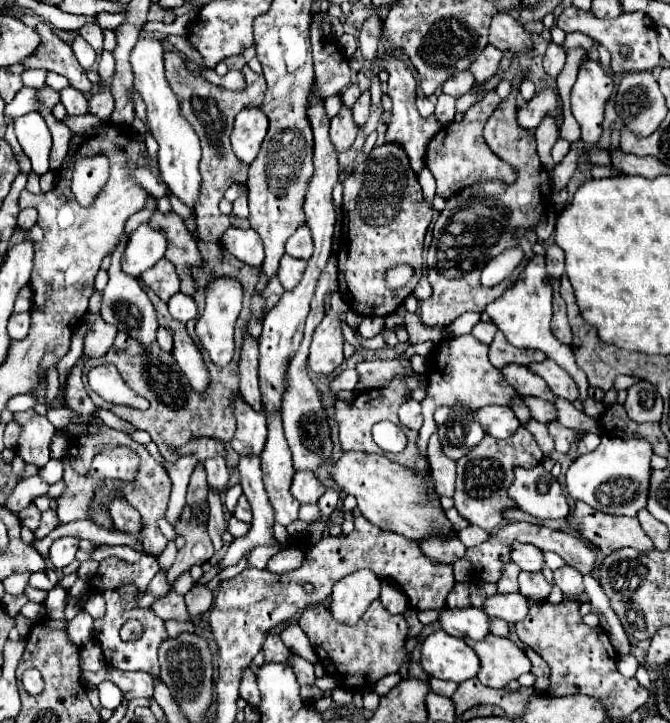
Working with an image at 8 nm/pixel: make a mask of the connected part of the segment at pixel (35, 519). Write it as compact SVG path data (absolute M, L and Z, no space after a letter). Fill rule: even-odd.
M28 505L26 509L22 509L20 513L18 513L18 519L20 519L20 523L24 525L24 527L28 527L28 529L36 529L38 527L38 523L40 523L40 509L36 507L36 505Z

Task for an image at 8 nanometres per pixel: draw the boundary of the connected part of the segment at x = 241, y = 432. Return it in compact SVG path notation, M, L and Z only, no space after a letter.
M236 397L236 433L230 441L238 455L258 457L266 443L266 417L250 409L242 397Z

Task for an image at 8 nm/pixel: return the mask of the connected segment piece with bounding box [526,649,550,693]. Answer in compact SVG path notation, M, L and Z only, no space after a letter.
M526 649L526 655L528 655L528 659L532 661L532 673L536 675L534 689L538 689L540 693L548 691L548 687L550 687L550 667L548 667L546 661L544 661L538 653L534 653L532 649Z

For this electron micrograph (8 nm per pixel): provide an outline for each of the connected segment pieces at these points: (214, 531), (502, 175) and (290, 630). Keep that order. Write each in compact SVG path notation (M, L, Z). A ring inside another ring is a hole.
M208 493L208 503L210 503L210 517L208 517L208 533L210 539L214 543L214 549L220 551L224 541L222 535L226 531L226 521L224 521L224 509L222 509L222 501L216 493Z
M490 91L482 101L478 101L464 113L464 119L460 123L452 121L432 137L426 149L426 167L436 179L436 195L450 199L464 187L470 187L478 181L498 179L508 185L516 181L516 171L500 157L492 157L492 151L486 149L486 141L482 137L486 119L496 111L498 105L500 105L500 97L496 95L496 91Z
M294 623L284 625L280 637L282 637L282 641L288 645L288 649L290 649L292 653L296 653L296 655L308 659L312 645L310 645L306 633L300 629L300 625L294 625Z

